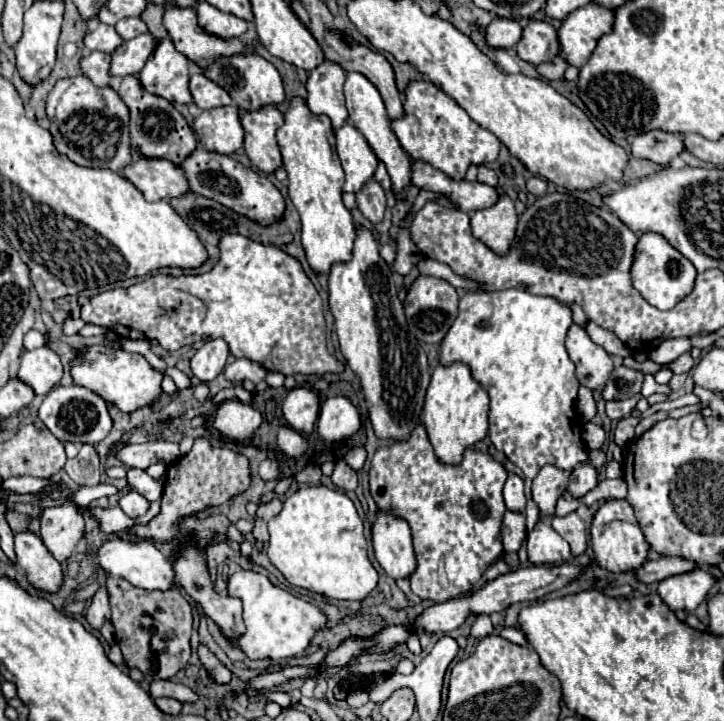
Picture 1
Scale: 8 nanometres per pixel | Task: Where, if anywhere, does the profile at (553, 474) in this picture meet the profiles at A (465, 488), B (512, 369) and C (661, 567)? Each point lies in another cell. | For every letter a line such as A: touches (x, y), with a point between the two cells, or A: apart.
A: apart
B: touches (551, 465)
C: apart

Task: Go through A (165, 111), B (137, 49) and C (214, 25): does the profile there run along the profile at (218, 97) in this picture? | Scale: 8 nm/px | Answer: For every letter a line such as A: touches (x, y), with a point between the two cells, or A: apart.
A: apart
B: apart
C: apart

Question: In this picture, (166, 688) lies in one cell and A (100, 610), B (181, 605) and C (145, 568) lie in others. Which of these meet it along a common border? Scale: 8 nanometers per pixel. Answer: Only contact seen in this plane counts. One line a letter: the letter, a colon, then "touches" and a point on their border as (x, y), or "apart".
A: apart
B: touches (161, 678)
C: apart

